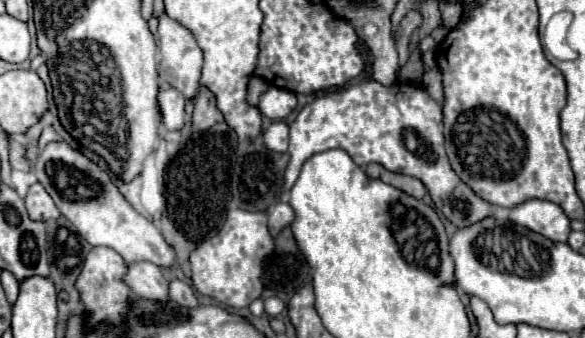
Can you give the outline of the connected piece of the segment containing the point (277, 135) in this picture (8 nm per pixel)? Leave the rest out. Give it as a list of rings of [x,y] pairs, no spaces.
[[[273,121],[265,133],[263,133],[263,141],[271,151],[279,151],[285,153],[289,147],[289,127],[285,121]]]

